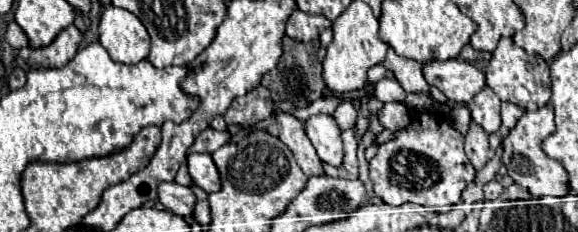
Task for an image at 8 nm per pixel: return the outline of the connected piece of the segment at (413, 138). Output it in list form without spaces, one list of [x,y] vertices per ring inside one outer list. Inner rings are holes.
[[[421,111],[411,113],[411,123],[405,129],[395,131],[393,139],[387,143],[381,143],[377,147],[375,157],[369,161],[369,179],[373,181],[375,193],[387,203],[387,205],[403,205],[403,203],[419,203],[419,205],[453,205],[461,201],[461,191],[473,181],[475,169],[469,163],[465,151],[463,151],[463,135],[453,129],[453,125],[433,113],[433,111]]]

